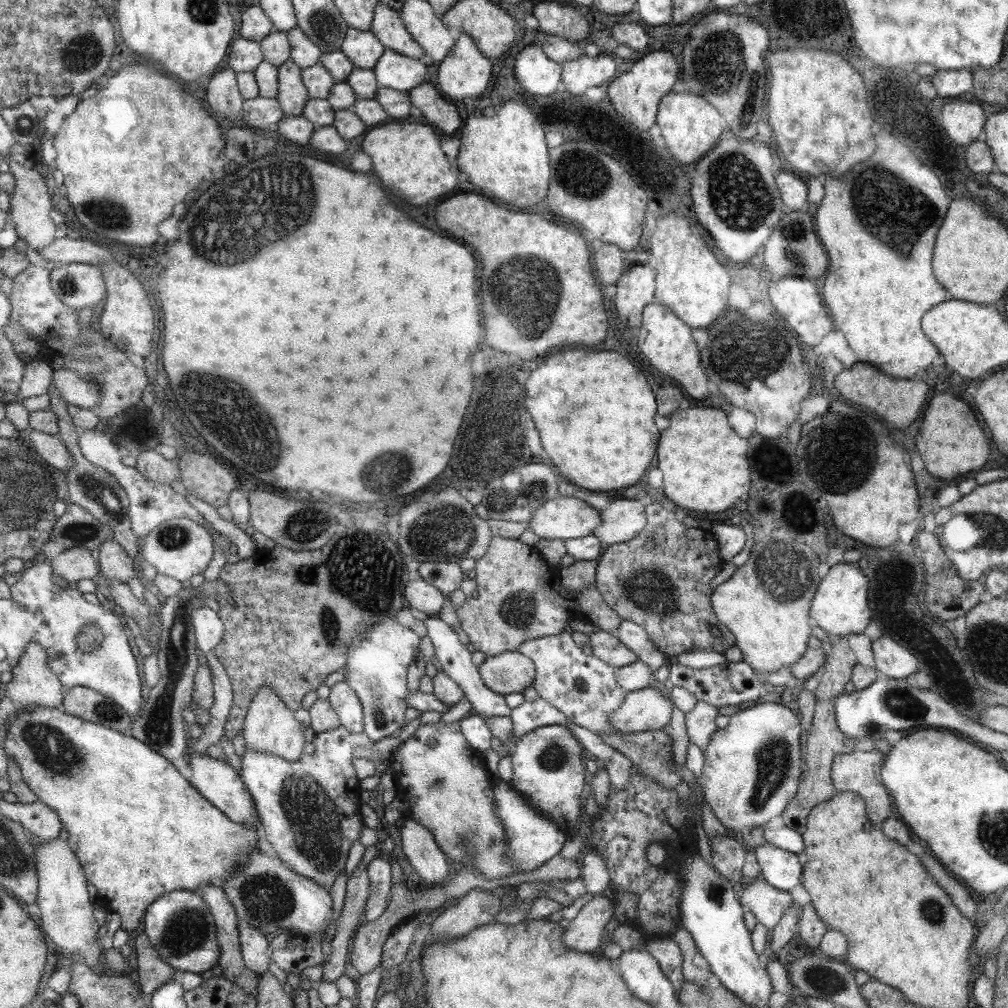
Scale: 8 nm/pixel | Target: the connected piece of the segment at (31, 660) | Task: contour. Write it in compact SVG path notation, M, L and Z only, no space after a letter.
M39 644L29 645L27 656L21 661L13 672L13 679L7 686L6 696L16 703L16 712L25 714L26 711L40 706L60 708L65 704L64 683L61 676L54 672L54 668L48 663L48 652Z

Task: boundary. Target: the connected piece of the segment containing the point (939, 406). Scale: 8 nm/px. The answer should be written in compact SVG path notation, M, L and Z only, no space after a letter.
M938 394L936 400L932 398L932 402L928 404L928 408L924 412L924 418L920 424L920 434L924 438L916 438L918 450L924 458L928 472L936 478L952 480L958 474L968 474L968 472L980 470L988 462L990 444L988 444L988 438L986 438L980 422L972 414L968 404L954 398L952 394Z

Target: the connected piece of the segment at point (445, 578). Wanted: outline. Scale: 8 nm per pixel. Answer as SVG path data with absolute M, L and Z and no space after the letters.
M448 562L421 563L419 573L424 581L429 581L430 585L434 585L447 597L458 591L460 582L464 580L460 566Z

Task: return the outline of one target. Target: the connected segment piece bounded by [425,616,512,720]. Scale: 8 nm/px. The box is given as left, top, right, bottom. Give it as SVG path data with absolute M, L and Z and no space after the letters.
M429 616L425 620L427 627L427 635L431 639L435 647L435 656L440 661L442 670L449 674L460 685L465 697L471 703L471 712L480 715L483 719L493 718L494 716L508 716L512 713L512 709L508 707L505 697L492 692L481 680L479 668L472 663L471 653L462 645L456 631L448 624L444 623L440 618Z

